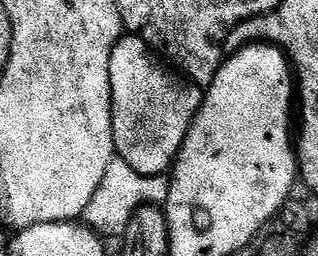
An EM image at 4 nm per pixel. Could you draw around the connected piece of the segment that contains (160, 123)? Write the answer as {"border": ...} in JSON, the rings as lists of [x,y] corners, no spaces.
{"border":[[[123,37],[110,51],[110,138],[112,151],[141,175],[162,175],[171,170],[190,124],[200,106],[199,96],[181,78],[173,79],[165,66],[157,67],[137,37]]]}

